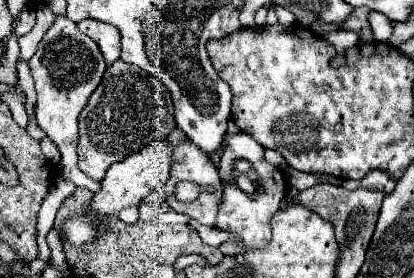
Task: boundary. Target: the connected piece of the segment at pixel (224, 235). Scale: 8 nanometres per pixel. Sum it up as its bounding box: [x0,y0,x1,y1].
[198,225,230,247]

